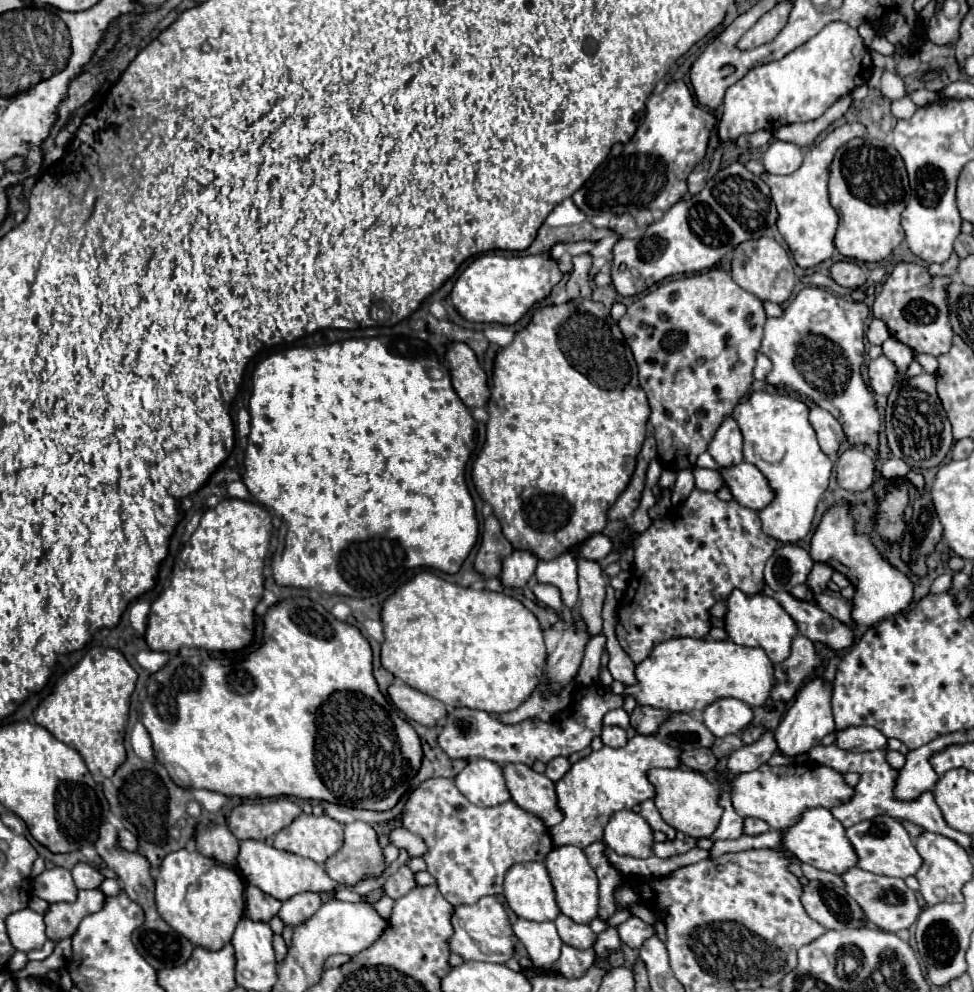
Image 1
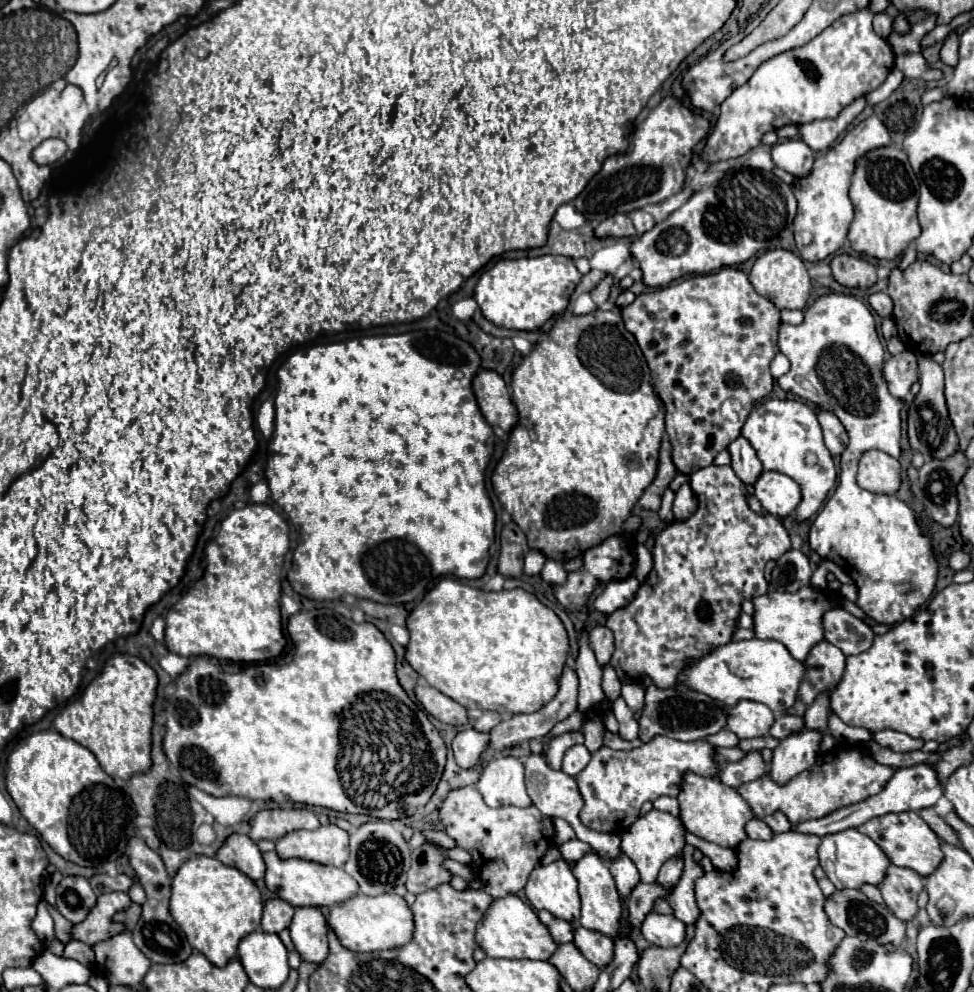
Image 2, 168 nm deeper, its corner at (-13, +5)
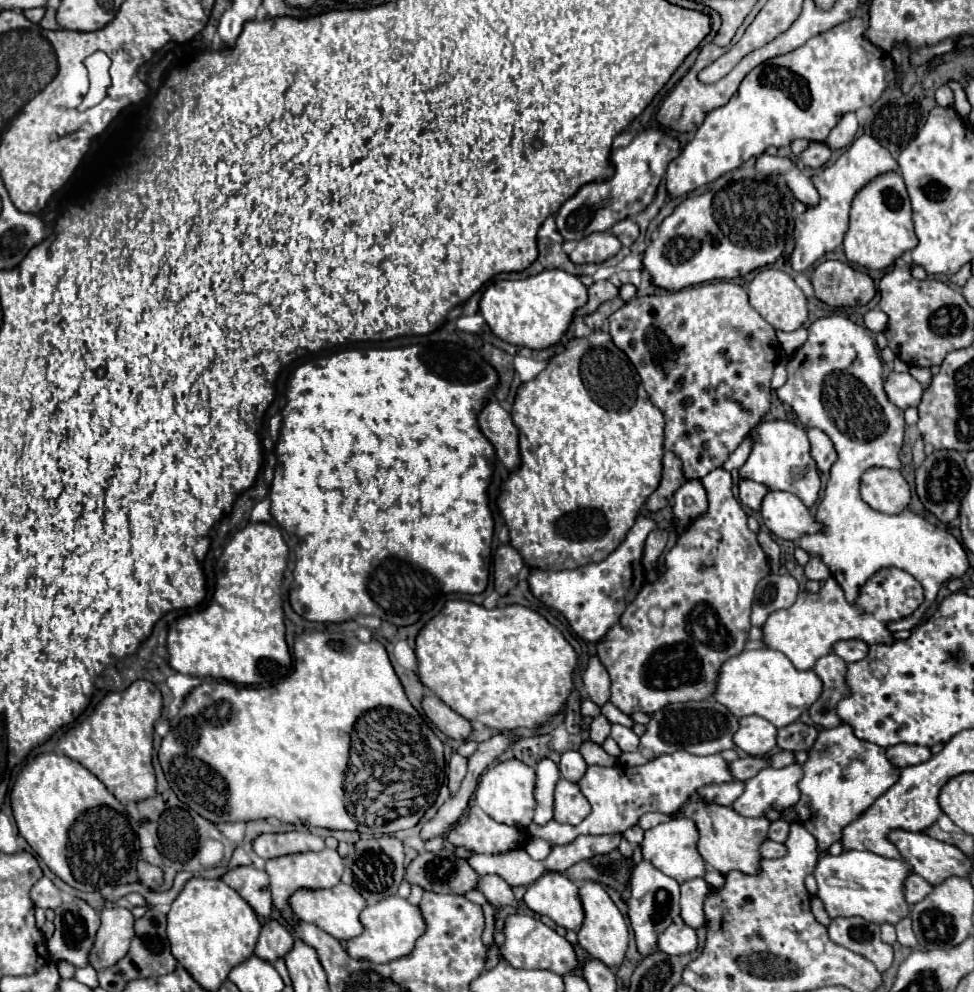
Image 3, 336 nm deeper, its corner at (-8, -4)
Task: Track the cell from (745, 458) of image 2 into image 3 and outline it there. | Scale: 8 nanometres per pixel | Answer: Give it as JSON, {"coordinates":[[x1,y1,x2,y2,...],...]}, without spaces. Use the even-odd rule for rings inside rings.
{"coordinates":[[741,480,739,482,739,498,753,512,757,512,761,508,761,502,763,502,767,492,769,492,769,488,759,484,759,482,753,482,753,480]]}

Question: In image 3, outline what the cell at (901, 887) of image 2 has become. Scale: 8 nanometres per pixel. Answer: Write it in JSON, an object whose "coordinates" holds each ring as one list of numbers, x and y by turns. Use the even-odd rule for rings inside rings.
{"coordinates":[[911,874,909,878,907,878,907,884,905,884,905,900,907,900,907,904,917,904,919,900,923,900,925,896,929,896,931,894,931,890,933,890,933,886,927,882,927,880,923,880,921,876,917,876,917,874]]}

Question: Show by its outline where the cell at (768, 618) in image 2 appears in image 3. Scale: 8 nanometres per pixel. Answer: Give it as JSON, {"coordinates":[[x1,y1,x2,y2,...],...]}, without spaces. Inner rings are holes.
{"coordinates":[[881,568,859,590,855,602,847,602,841,586,833,578,827,578,819,592,801,592,797,602,789,610,773,612,765,626,765,644,783,652,797,670,811,670,813,664,831,654,833,646,841,640,863,640,865,644,893,644,893,632,887,624,901,620,915,612,923,602,921,584,899,568]]}

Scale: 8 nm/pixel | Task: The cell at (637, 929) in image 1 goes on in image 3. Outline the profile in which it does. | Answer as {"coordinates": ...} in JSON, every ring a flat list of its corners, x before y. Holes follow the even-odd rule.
{"coordinates":[[673,924,661,934,659,950,665,954,691,954,697,950,697,932,687,924]]}

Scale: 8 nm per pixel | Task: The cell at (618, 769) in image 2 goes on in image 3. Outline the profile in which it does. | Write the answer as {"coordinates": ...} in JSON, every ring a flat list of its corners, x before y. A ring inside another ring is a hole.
{"coordinates":[[685,750,653,758,643,766,589,766,579,786,583,796,591,802,591,814,577,826,549,822,545,826,531,824,527,830,531,836,541,836,551,844,569,844,579,834,623,834,627,828,635,826,645,812,673,814,681,810,691,794,695,794,705,784,723,784,733,782,735,778,729,772,729,764,719,756,695,756]]}

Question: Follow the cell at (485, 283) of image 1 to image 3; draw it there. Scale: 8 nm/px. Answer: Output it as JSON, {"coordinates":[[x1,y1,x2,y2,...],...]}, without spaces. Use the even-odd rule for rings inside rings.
{"coordinates":[[543,270,523,280,501,280,489,284,479,302,479,312,493,334,501,340,531,350,545,350,561,340,575,310,579,310,585,302,587,286,583,286,577,276,563,270]]}

